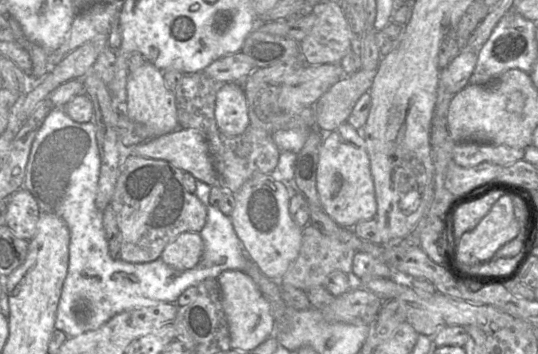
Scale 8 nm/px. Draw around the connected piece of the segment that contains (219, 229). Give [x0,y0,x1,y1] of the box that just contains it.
[23,107,248,337]

